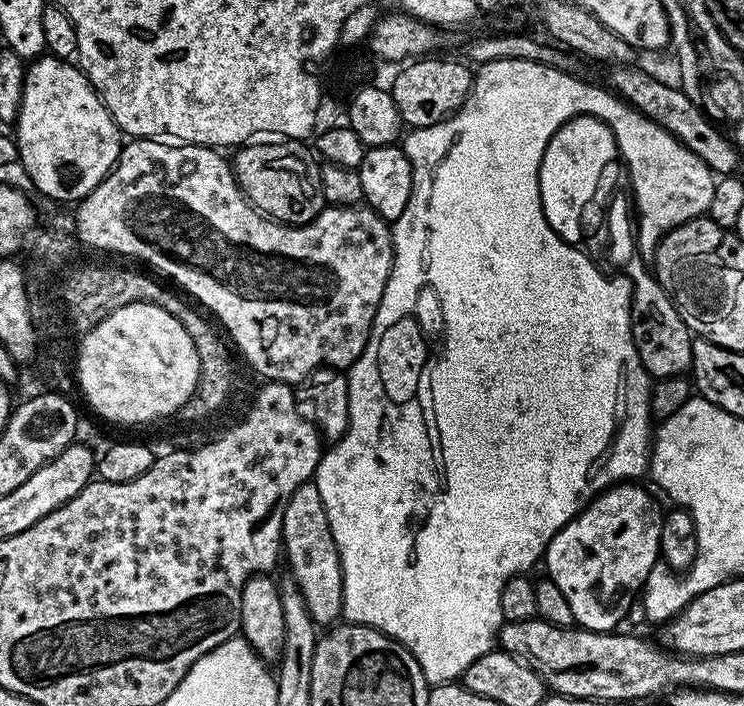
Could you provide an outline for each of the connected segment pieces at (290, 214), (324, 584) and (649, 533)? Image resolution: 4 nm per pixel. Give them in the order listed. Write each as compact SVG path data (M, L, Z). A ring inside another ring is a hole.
M284 138L272 142L276 144L260 143L264 142L252 142L241 147L237 151L241 152L237 154L236 160L234 156L231 161L244 196L257 212L264 213L269 220L297 226L309 224L326 207L320 181L321 165L316 164L317 157L311 151L308 153L304 149L305 145L298 140Z
M309 482L294 490L286 502L282 526L282 548L286 560L288 556L292 563L291 575L300 585L300 593L304 596L312 620L318 626L328 626L339 621L344 610L344 575L340 569L340 555L332 537L330 522L326 518L326 506L322 506L322 494L318 494L316 483Z
M621 482L595 496L573 520L566 522L548 543L542 560L548 563L547 579L562 590L570 610L574 610L576 624L590 632L610 632L625 623L628 611L634 607L635 598L643 589L650 570L660 555L660 527L664 521L662 508L652 501L652 496L636 482Z

